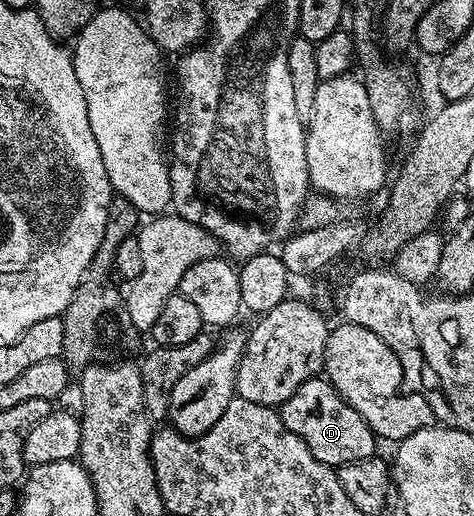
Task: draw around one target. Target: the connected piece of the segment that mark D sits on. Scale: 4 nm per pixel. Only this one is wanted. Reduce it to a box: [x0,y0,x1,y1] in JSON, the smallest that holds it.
[280,378,375,466]

